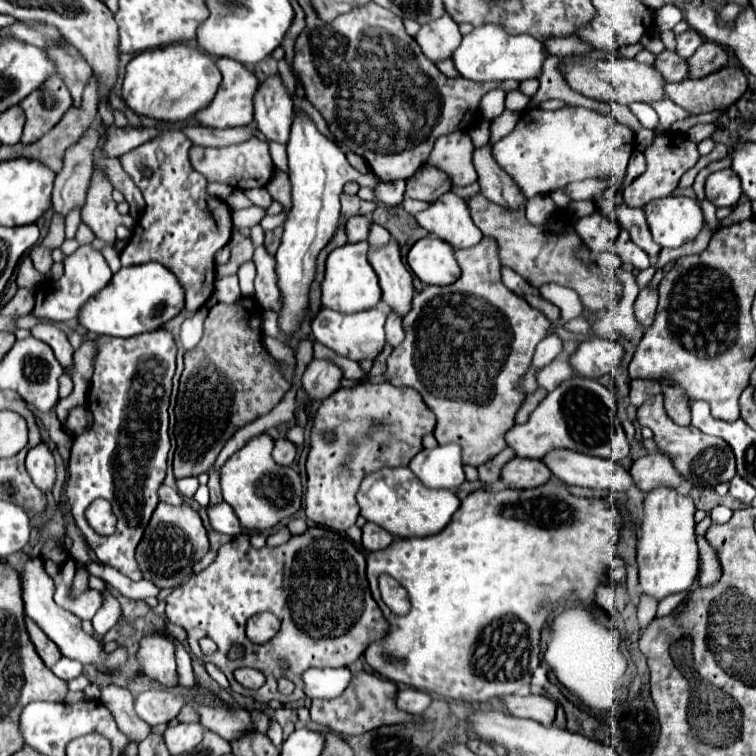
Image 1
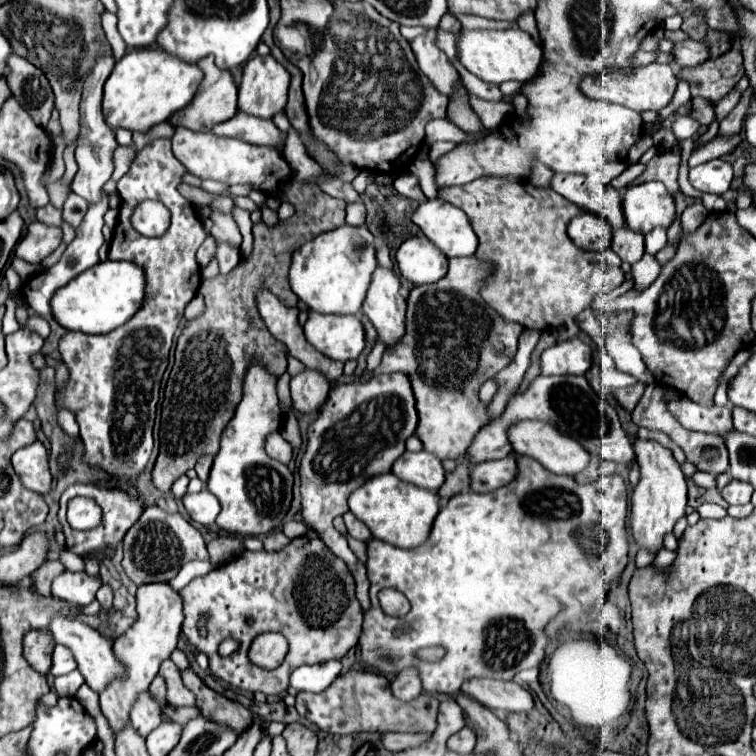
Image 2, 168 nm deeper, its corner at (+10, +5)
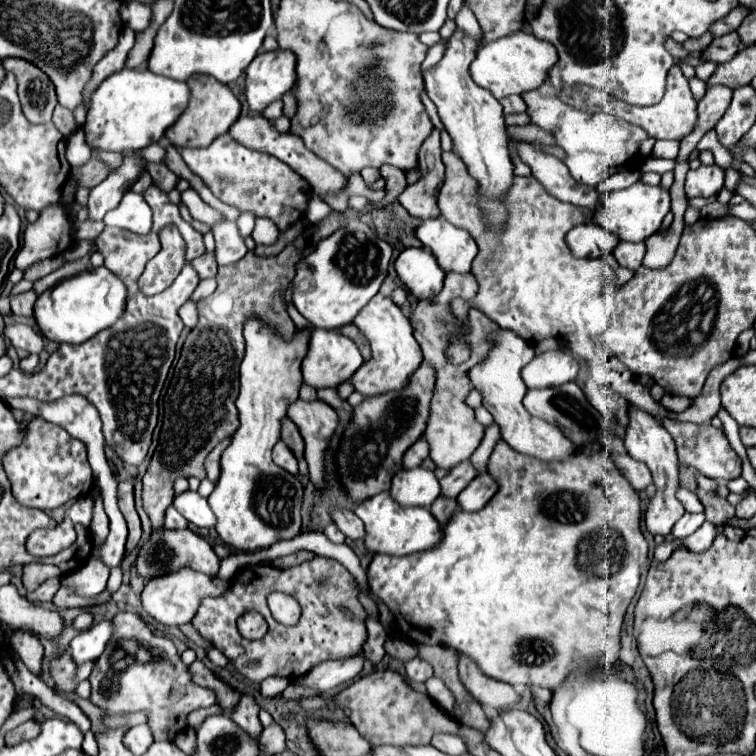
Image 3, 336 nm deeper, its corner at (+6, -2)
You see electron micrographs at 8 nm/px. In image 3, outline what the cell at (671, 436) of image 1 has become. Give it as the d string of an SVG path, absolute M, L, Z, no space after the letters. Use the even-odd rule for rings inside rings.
M662 420L664 428L672 434L674 442L676 442L676 452L678 452L678 460L694 470L698 470L700 474L714 478L718 482L730 482L734 478L738 478L742 474L742 460L740 456L736 456L734 462L734 450L726 438L726 434L718 428L714 428L712 424L690 424L690 422L676 422L676 420Z

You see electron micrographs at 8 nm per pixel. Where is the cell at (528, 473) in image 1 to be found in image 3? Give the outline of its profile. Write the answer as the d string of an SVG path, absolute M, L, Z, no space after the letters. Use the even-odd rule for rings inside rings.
M484 472L484 474L478 474L460 494L458 494L458 504L462 510L468 510L468 512L476 512L480 508L484 508L484 504L496 494L498 486L496 482Z

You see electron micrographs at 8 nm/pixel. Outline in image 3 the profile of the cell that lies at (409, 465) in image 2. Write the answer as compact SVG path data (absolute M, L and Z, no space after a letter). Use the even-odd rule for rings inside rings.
M412 468L412 470L400 470L392 478L390 496L400 506L426 506L440 496L440 484L438 478L428 468Z

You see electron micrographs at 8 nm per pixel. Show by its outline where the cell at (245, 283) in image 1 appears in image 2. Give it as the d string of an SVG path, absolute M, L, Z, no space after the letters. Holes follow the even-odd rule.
M212 211L210 219L214 221L214 227L210 229L210 235L216 239L216 243L218 243L218 245L220 245L220 243L228 243L228 245L240 249L242 235L240 235L240 231L238 231L238 225L236 225L234 217Z

